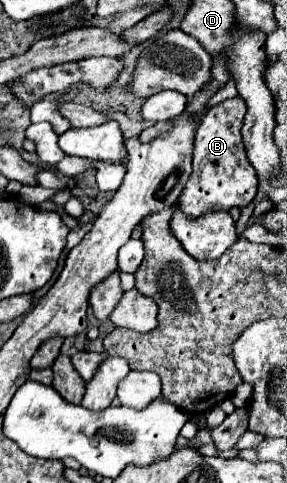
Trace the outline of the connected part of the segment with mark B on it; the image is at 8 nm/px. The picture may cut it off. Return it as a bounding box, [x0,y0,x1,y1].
[177,97,257,217]

